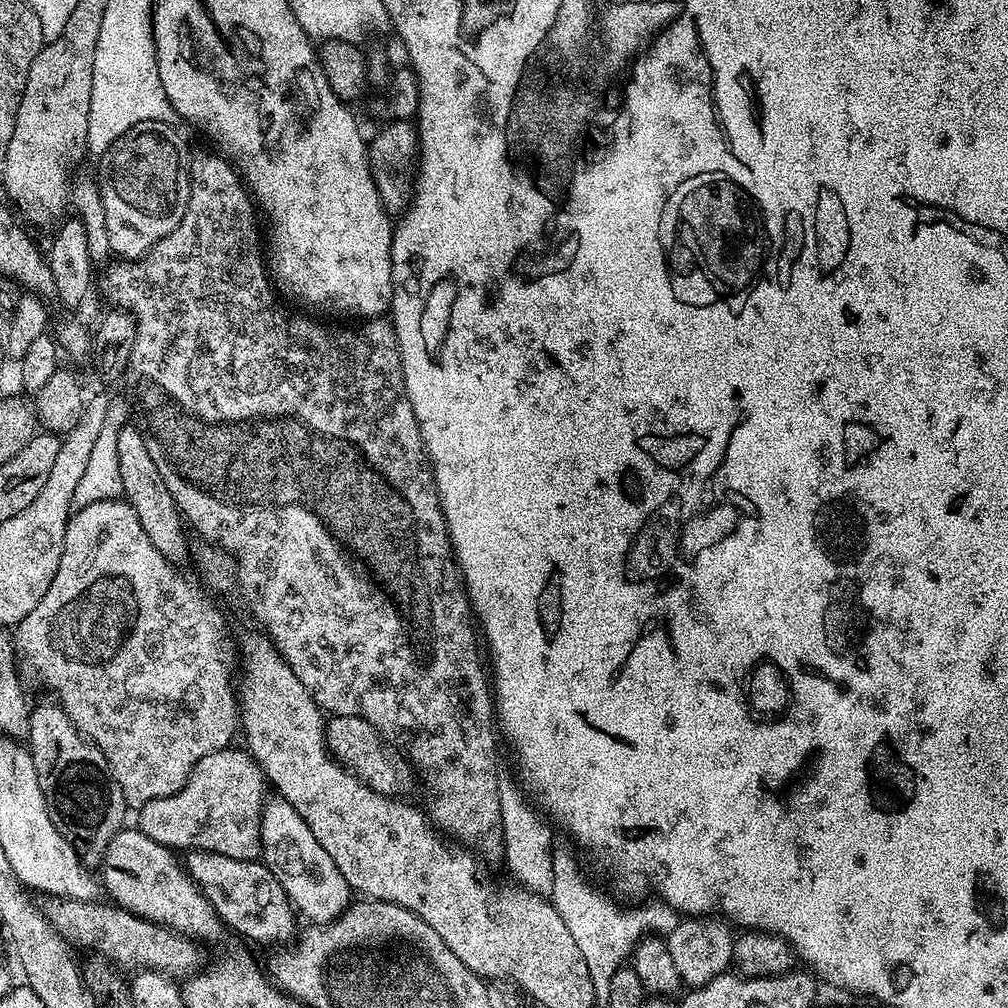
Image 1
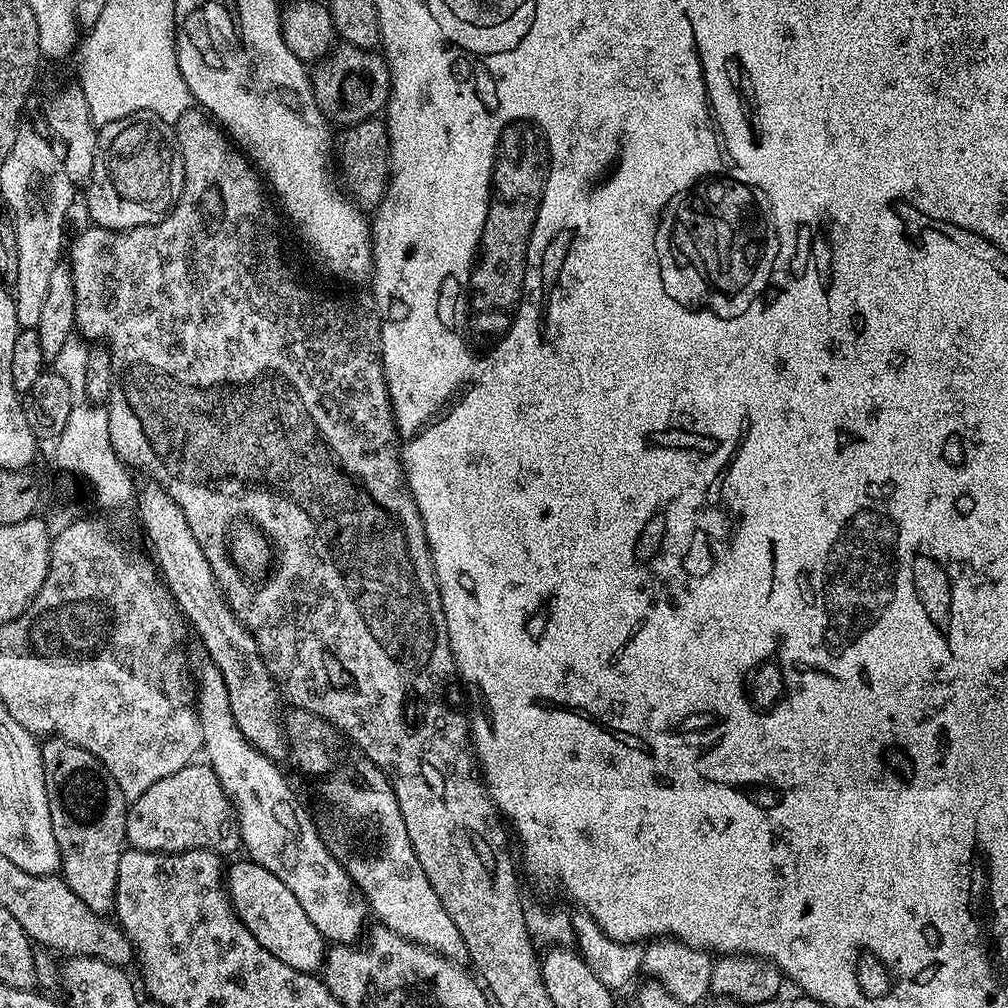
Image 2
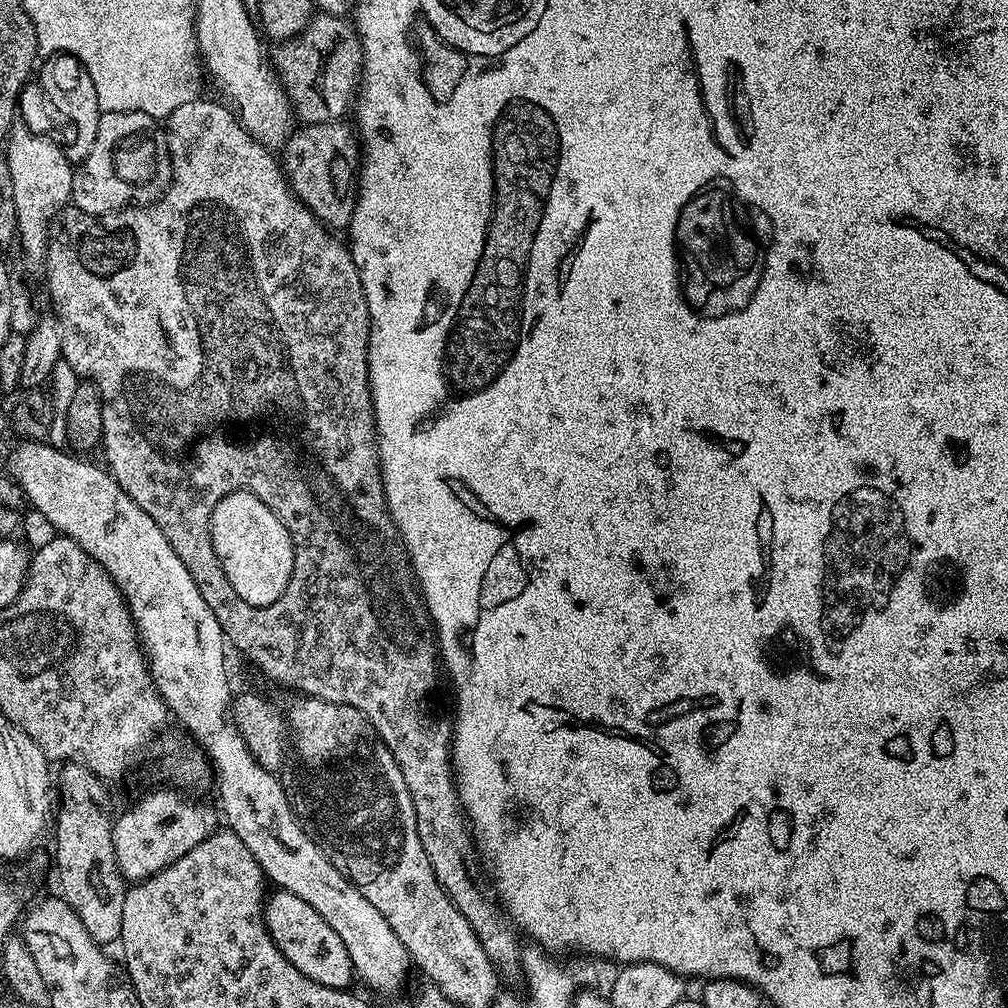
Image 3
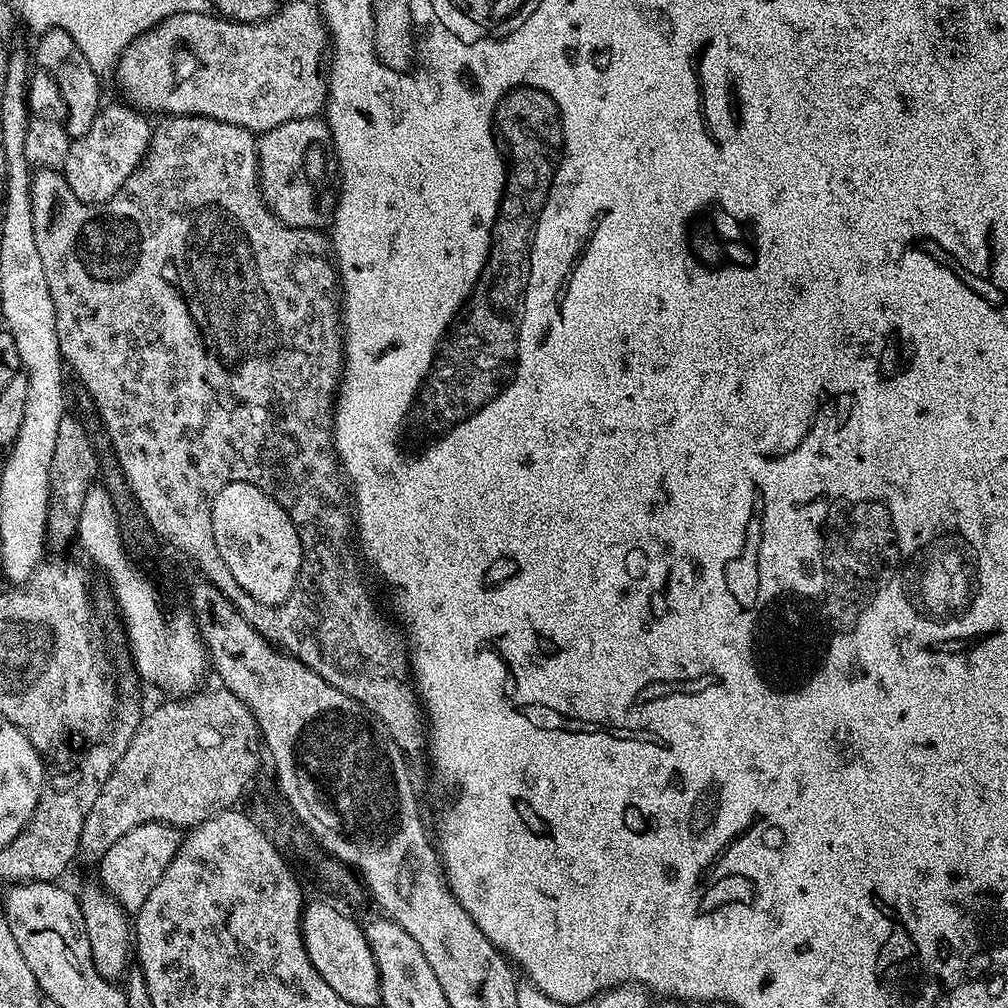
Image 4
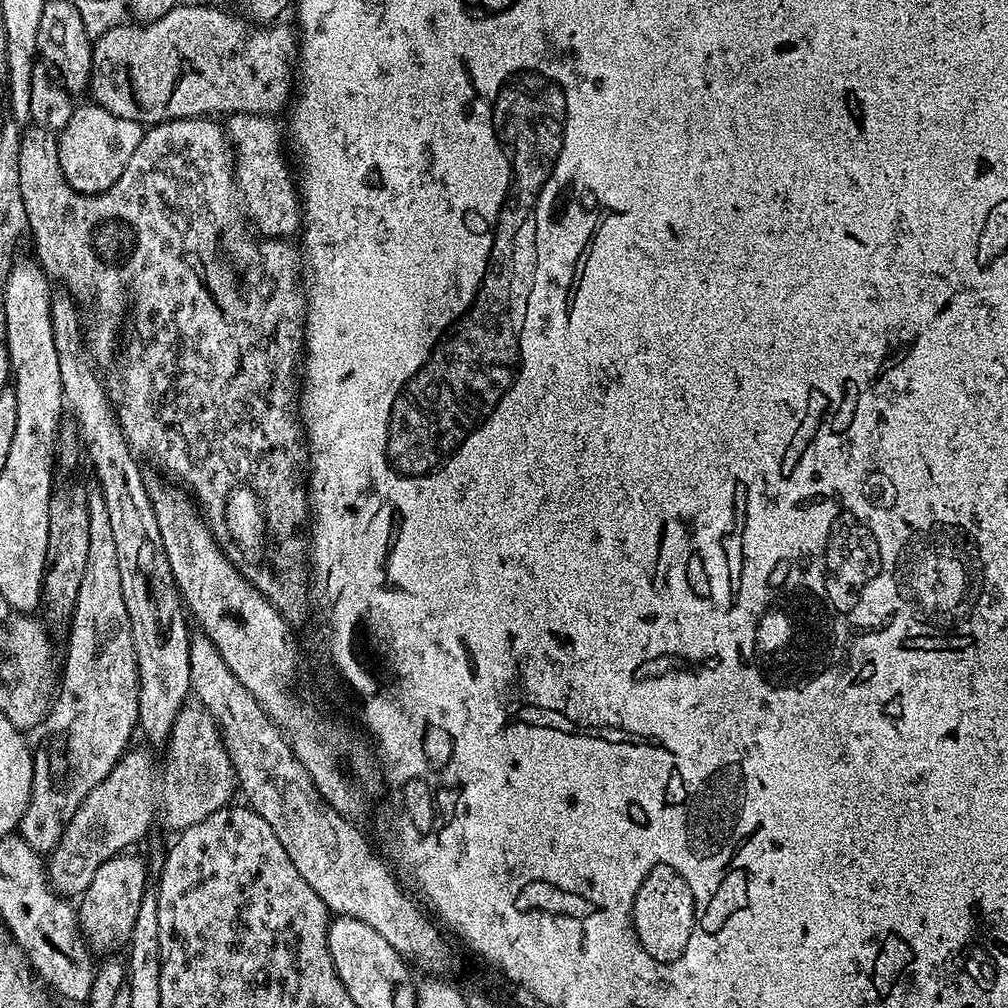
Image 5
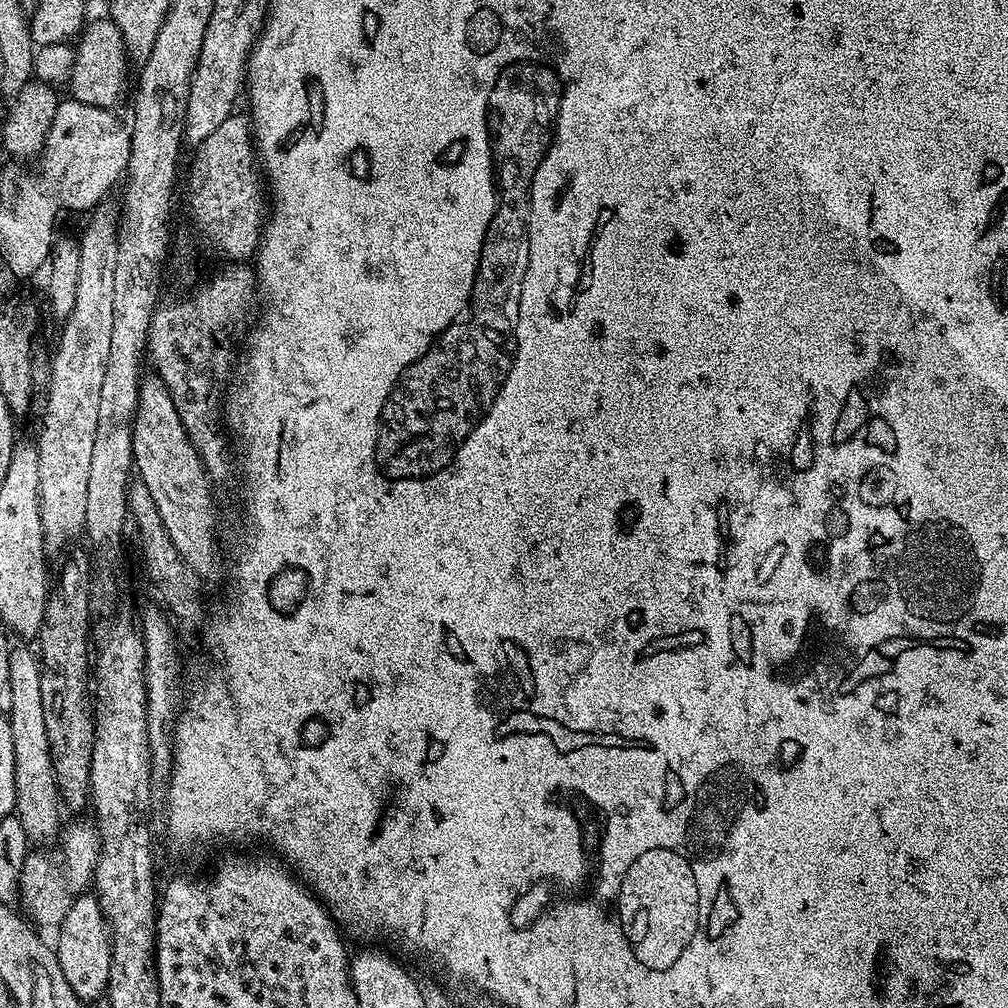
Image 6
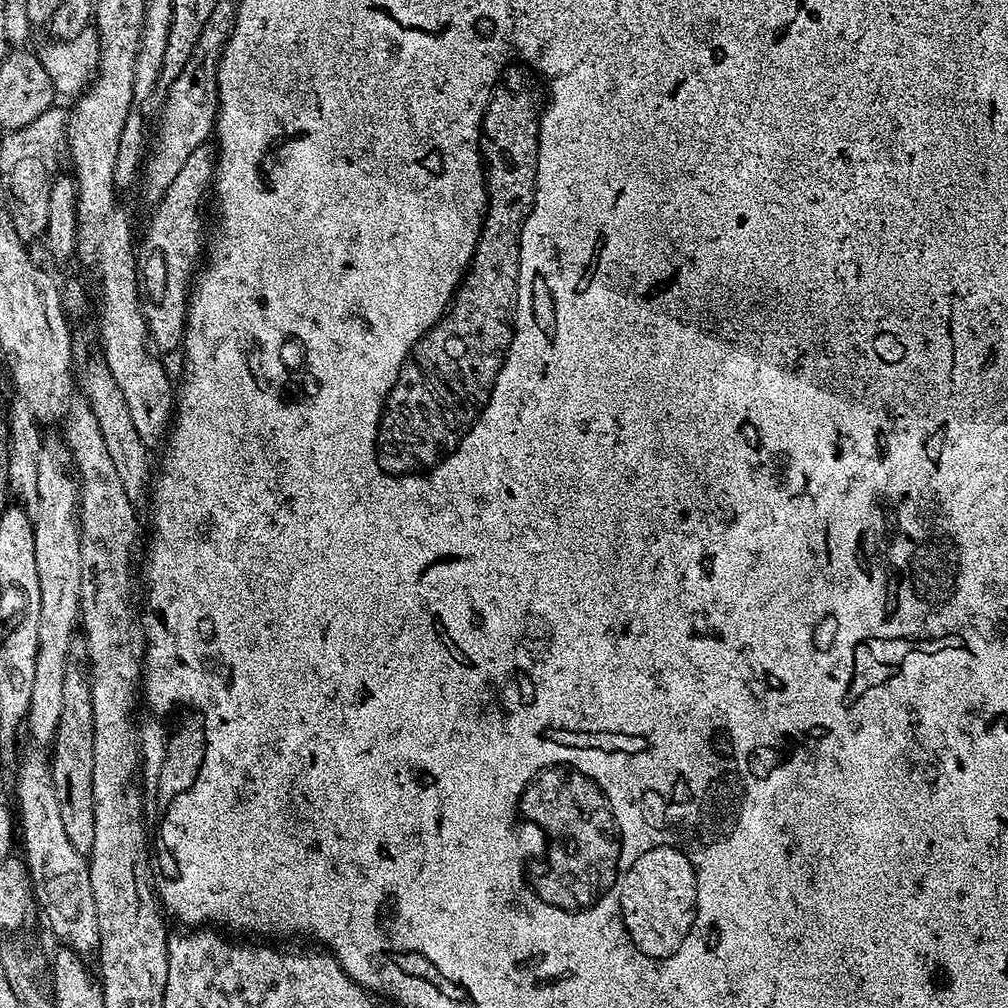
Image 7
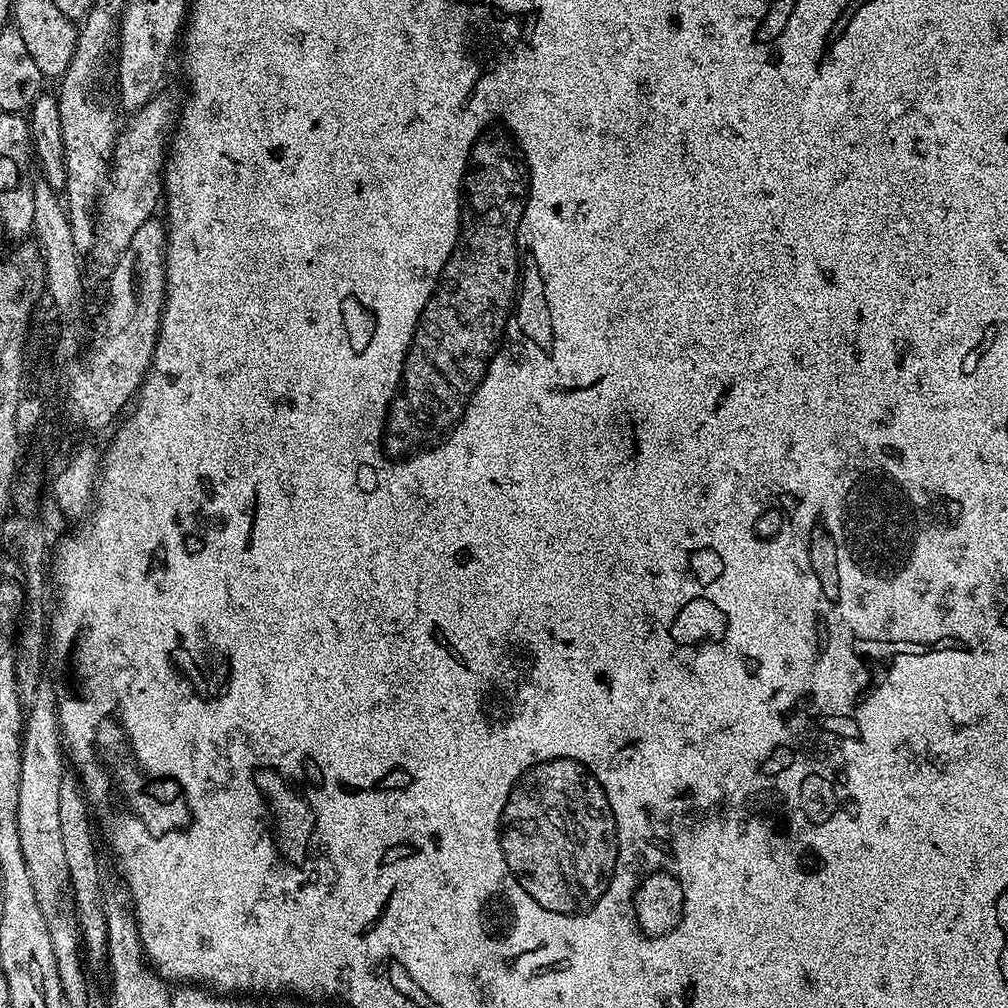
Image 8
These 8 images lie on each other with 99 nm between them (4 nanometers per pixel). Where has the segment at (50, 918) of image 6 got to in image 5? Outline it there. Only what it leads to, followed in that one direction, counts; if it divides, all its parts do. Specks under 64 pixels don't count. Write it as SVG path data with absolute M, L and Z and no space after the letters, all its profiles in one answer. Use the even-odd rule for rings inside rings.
M185 703L183 710L178 714L163 749L164 765L160 768L160 776L156 773L156 764L152 761L151 754L135 748L125 752L106 779L94 786L90 794L86 794L82 806L78 806L74 818L70 818L70 822L64 827L58 846L47 857L48 879L52 887L65 898L79 897L86 890L86 886L90 886L90 878L94 878L102 862L106 862L111 856L121 855L125 850L131 849L128 848L131 844L138 843L147 834L159 808L161 818L170 827L183 830L202 822L202 818L210 818L210 814L214 814L218 809L229 807L231 800L228 799L234 794L237 795L235 766L231 764L220 728L215 718L199 703Z

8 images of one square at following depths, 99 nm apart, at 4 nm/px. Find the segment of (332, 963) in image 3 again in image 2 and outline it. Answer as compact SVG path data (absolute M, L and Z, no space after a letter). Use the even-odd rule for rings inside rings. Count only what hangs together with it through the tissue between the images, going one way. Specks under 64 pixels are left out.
M241 858L237 864L229 868L227 865L226 891L236 917L244 923L246 930L250 930L250 934L254 934L254 938L258 938L258 946L270 950L278 962L286 962L286 966L299 972L316 974L321 971L326 955L326 939L318 926L310 922L306 910L302 910L298 898L290 894L282 878L274 878L270 870L254 860Z

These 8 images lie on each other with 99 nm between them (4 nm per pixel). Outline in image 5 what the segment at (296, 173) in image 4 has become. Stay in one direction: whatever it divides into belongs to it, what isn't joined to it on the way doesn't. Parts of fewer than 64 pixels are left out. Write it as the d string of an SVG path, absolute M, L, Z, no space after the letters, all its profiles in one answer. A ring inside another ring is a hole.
M234 112L227 117L226 131L236 157L238 196L251 227L264 238L292 238L302 228L302 201L286 151L286 128L276 119L275 115Z

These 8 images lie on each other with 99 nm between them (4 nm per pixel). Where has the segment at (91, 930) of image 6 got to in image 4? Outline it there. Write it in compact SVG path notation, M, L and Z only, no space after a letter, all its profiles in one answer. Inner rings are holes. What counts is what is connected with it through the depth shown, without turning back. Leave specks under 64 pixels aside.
M151 820L142 826L134 826L134 830L122 834L122 838L118 838L118 842L114 842L114 846L110 846L110 850L106 850L106 854L100 857L99 883L122 905L125 912L136 913L142 902L146 902L150 890L158 886L158 878L166 874L170 862L178 854L181 839L181 829L172 824L163 824L161 820Z

